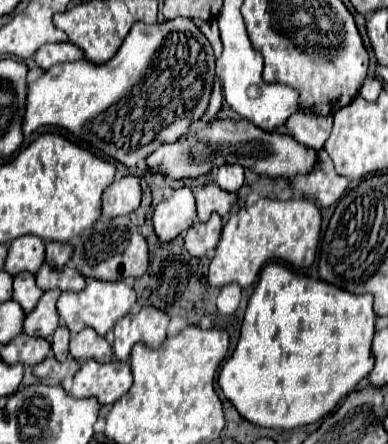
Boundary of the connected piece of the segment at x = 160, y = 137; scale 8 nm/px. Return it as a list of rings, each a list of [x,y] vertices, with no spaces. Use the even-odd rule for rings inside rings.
[[[177,17],[155,25],[135,23],[117,55],[107,63],[93,65],[81,59],[73,63],[53,65],[35,83],[29,83],[23,135],[29,137],[35,129],[43,125],[55,125],[79,137],[83,143],[105,153],[107,157],[113,157],[127,167],[135,167],[161,143],[173,143],[177,135],[183,135],[187,131],[189,123],[203,117],[213,89],[213,67],[213,49],[191,19]]]

